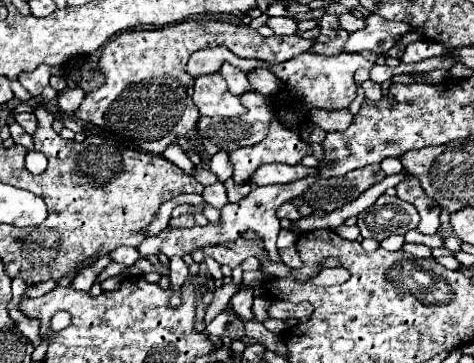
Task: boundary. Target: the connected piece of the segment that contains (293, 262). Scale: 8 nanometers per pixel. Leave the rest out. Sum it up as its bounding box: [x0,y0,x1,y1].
[278,246,303,269]

